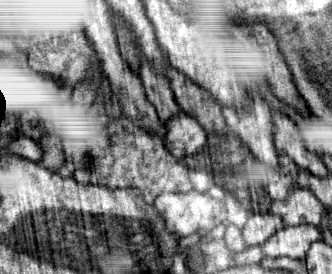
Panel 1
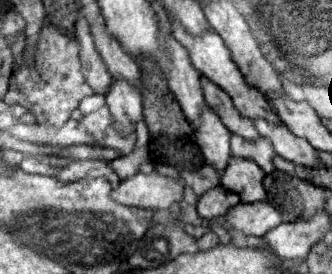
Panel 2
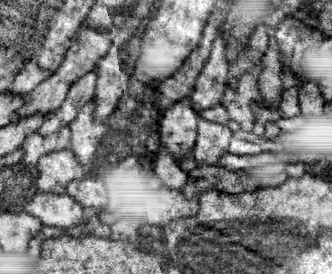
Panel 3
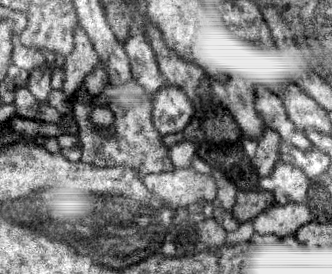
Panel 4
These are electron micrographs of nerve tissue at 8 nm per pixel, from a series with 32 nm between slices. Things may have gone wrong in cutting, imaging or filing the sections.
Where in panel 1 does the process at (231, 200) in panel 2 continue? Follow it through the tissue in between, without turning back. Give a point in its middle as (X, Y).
(259, 228)

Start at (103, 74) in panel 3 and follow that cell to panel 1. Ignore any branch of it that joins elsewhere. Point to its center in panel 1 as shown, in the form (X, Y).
(257, 130)

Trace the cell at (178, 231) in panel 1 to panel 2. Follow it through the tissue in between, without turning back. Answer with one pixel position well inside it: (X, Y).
(152, 191)

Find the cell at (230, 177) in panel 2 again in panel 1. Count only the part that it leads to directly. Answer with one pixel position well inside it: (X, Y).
(303, 209)

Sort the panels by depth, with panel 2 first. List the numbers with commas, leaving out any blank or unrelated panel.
2, 3, 4, 1

